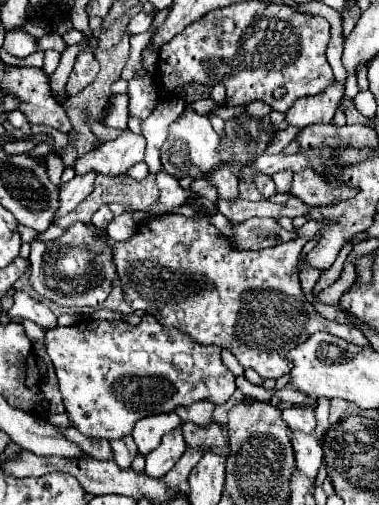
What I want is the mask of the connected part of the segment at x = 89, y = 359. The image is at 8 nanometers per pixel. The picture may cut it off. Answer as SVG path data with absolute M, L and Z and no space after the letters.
M144 316L138 326L126 322L90 320L70 328L54 328L46 332L46 352L54 362L64 406L74 426L92 438L122 438L132 432L142 416L172 412L176 406L186 406L196 400L212 400L214 404L226 402L236 390L234 374L222 364L220 348L204 346L192 340L178 328L158 324L152 316Z

